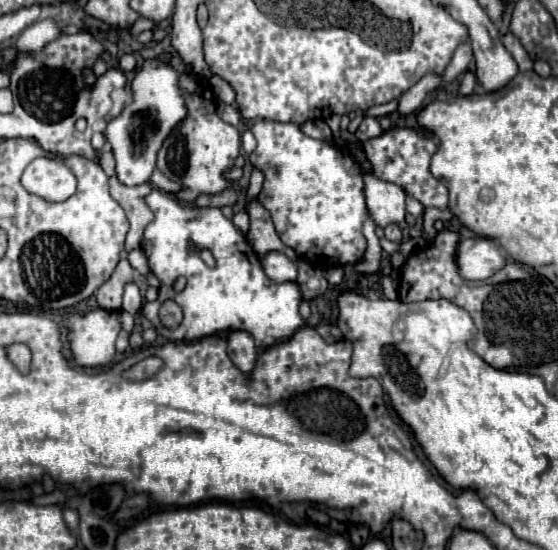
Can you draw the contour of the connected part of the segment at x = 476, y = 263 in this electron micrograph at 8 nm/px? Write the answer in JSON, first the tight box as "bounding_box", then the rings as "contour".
{"bounding_box":[456,237,506,281],"contour":[[[486,237],[462,239],[456,253],[456,265],[462,279],[482,281],[506,265],[498,245]]]}

